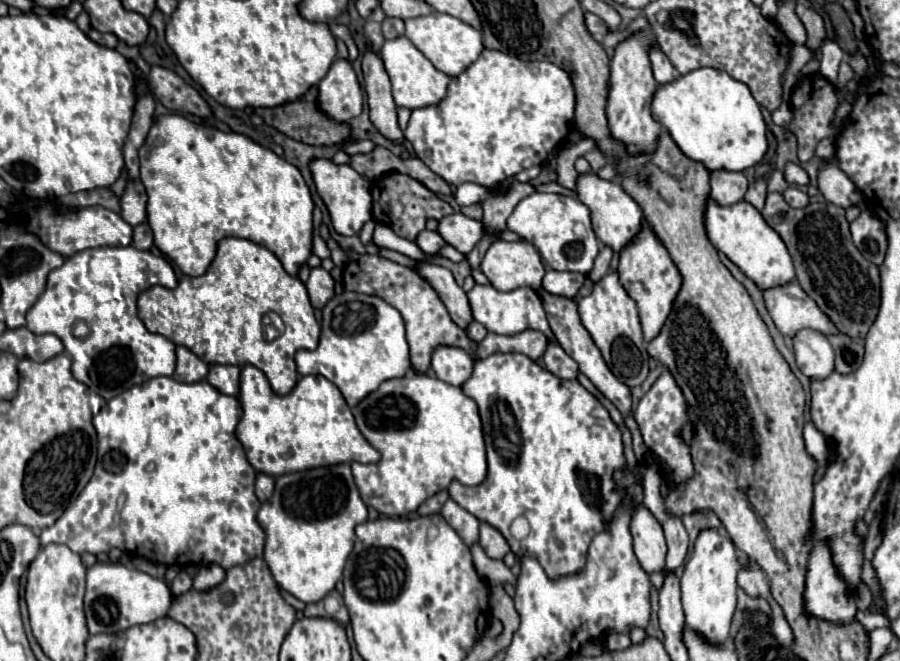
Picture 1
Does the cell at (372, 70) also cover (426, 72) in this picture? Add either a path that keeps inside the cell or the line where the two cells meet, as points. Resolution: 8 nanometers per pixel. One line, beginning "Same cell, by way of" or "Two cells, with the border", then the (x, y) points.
Two cells, with the border (376, 51), (378, 57), (382, 60), (382, 65), (385, 67), (386, 73), (389, 75), (392, 86), (393, 100), (395, 101), (395, 104), (398, 107)

